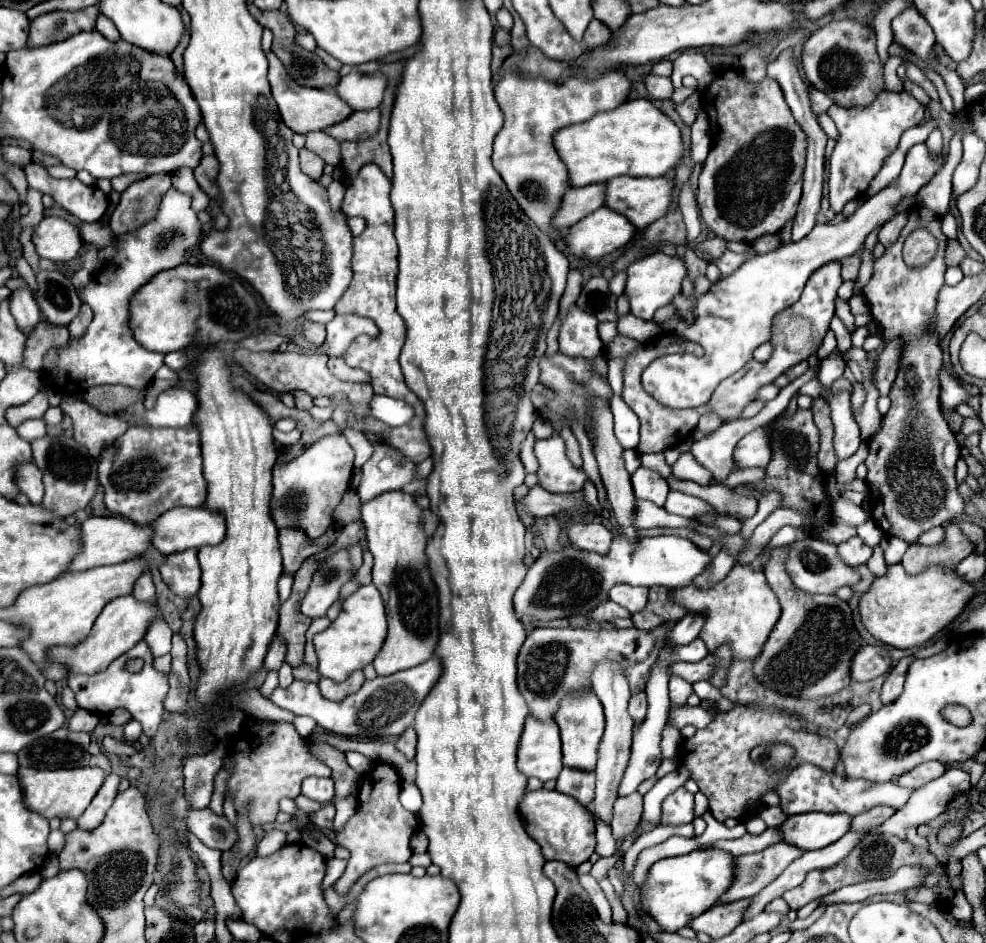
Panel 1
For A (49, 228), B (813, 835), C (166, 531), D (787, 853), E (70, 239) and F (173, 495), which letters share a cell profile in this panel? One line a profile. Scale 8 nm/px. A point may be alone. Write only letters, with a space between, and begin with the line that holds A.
A E
B
C
D
F

